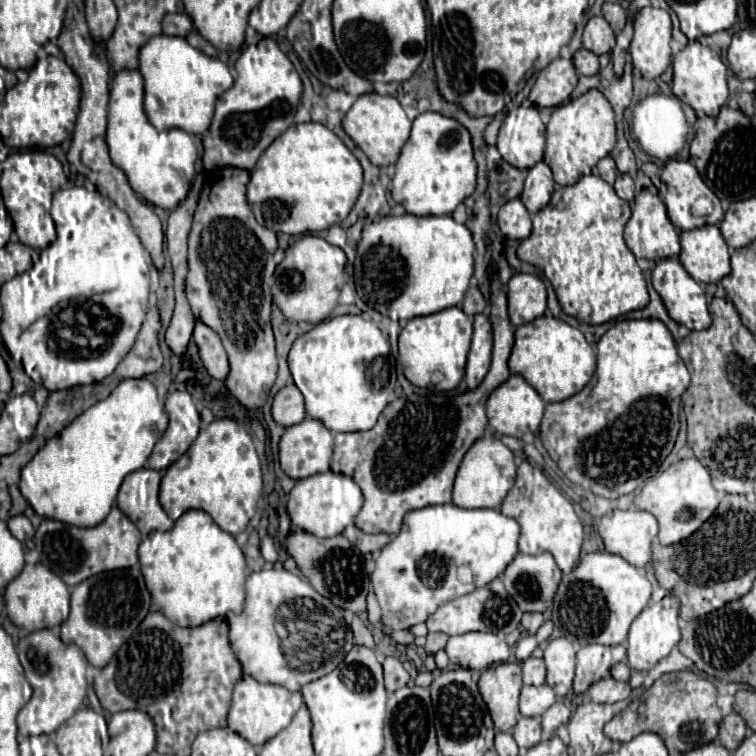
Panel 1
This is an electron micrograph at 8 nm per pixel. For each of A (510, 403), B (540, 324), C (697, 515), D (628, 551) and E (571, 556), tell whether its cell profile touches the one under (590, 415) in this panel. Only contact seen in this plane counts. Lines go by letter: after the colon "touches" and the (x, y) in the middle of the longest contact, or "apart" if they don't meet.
A: touches (541, 419)
B: touches (584, 386)
C: touches (655, 476)
D: touches (597, 531)
E: touches (571, 506)

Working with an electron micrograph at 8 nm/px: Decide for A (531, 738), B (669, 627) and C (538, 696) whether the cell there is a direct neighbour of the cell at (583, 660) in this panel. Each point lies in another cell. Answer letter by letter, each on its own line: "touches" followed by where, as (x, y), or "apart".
A: apart
B: touches (626, 652)
C: apart

